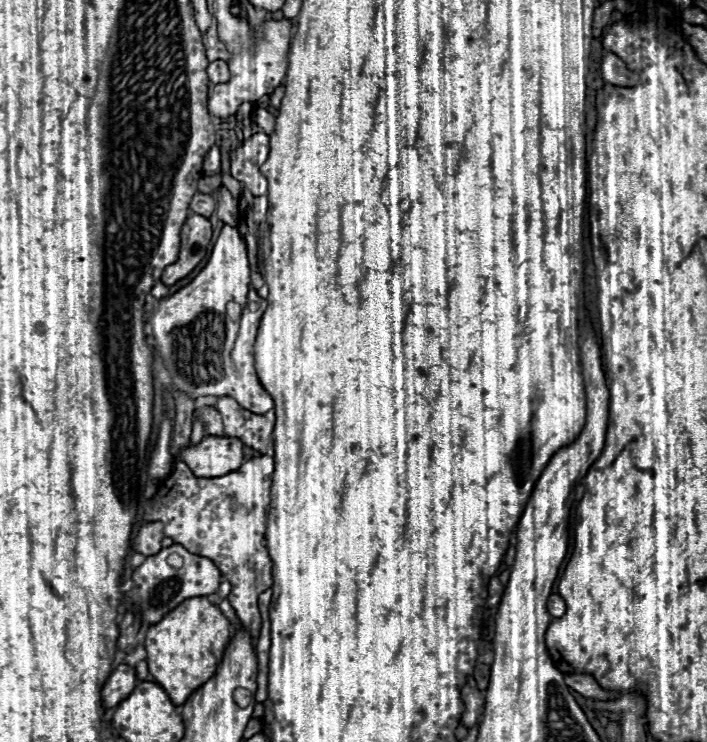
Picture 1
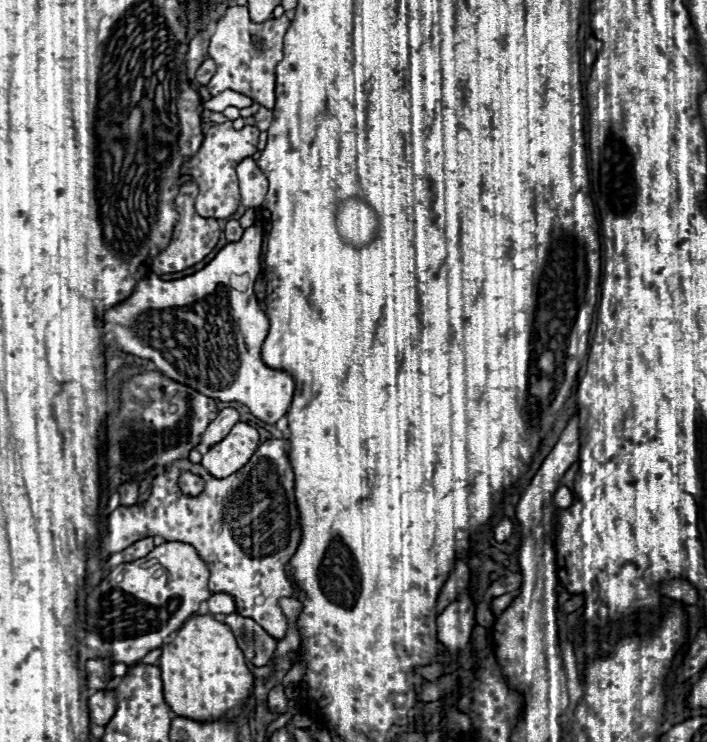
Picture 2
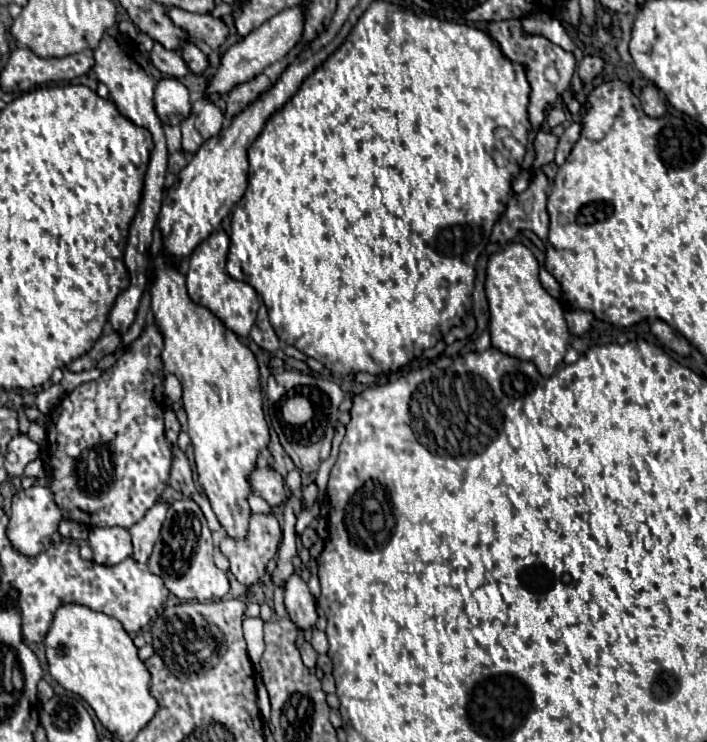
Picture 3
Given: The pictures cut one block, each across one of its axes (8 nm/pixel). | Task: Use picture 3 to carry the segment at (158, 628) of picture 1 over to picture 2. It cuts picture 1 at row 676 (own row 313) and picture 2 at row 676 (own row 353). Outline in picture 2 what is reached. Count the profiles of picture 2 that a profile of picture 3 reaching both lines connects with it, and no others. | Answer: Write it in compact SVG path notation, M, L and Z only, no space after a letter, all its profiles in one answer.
M192 614L186 624L180 626L178 636L162 646L158 666L162 670L168 706L174 714L192 720L216 720L230 714L246 702L252 688L252 674L234 634L212 614Z

